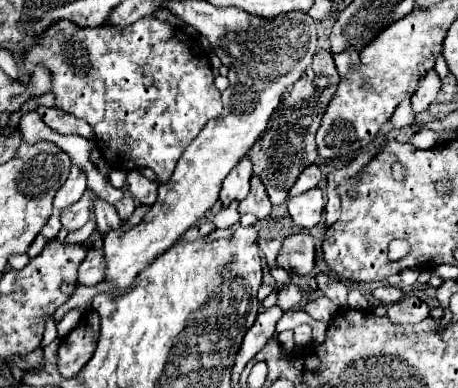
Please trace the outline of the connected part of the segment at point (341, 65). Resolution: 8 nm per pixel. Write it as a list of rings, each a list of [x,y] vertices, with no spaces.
[[[346,49],[344,53],[336,53],[336,55],[332,55],[332,57],[334,57],[334,63],[336,63],[336,69],[338,69],[340,77],[344,77],[344,75],[352,69],[352,63],[354,63],[354,57],[356,57],[356,51]]]

